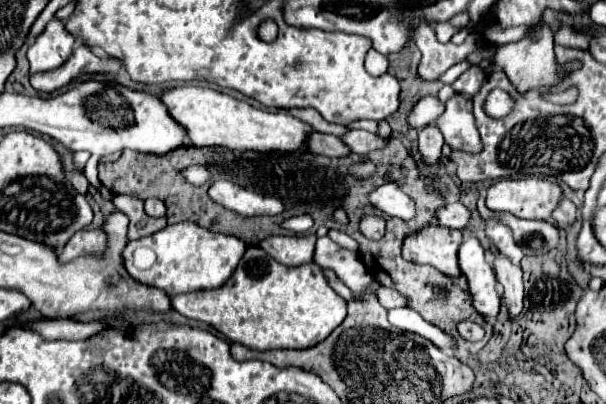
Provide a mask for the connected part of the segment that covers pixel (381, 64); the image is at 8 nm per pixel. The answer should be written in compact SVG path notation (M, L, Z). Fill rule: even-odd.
M370 49L370 51L366 53L364 67L366 67L366 71L368 71L370 75L384 75L384 73L388 71L388 59L386 59L382 53Z

